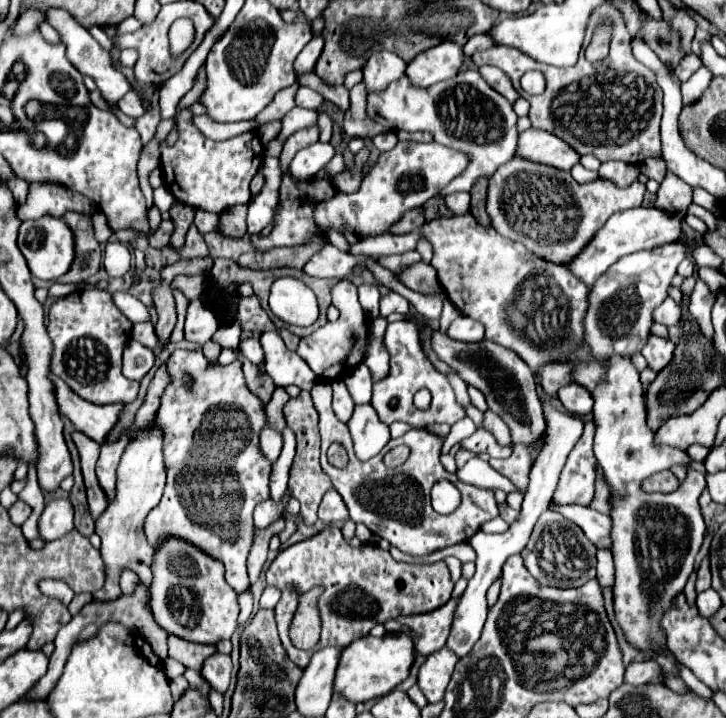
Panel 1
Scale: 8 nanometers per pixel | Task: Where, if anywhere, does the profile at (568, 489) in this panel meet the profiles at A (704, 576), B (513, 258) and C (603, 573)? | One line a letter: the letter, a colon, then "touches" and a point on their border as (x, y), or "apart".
A: apart
B: touches (593, 442)
C: apart

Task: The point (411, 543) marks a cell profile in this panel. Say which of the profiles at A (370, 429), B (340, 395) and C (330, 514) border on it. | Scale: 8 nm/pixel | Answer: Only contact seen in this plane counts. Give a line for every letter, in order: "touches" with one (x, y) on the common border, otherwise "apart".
A: touches (354, 450)
B: touches (331, 405)
C: touches (342, 501)

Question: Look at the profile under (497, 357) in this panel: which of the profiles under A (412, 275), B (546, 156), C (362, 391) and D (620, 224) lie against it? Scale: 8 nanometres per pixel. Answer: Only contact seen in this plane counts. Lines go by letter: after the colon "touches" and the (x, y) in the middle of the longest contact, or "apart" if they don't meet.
A: apart
B: apart
C: apart
D: apart

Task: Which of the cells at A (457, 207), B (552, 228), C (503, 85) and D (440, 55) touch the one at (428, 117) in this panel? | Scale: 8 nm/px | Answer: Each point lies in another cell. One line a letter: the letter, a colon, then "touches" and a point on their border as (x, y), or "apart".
A: touches (457, 191)
B: touches (501, 165)
C: touches (492, 87)
D: touches (433, 83)

